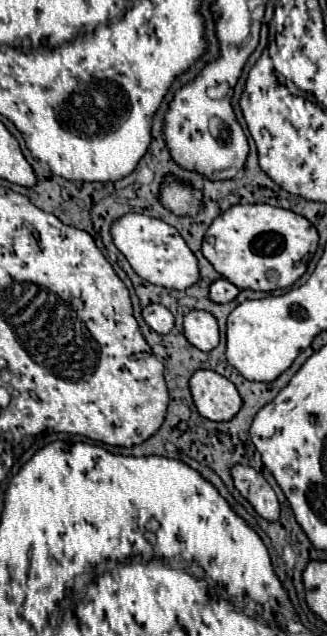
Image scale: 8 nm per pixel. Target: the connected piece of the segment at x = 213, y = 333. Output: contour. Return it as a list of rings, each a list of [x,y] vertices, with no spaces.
[[[189,311],[183,319],[183,335],[201,351],[211,351],[219,345],[217,321],[207,311]]]

